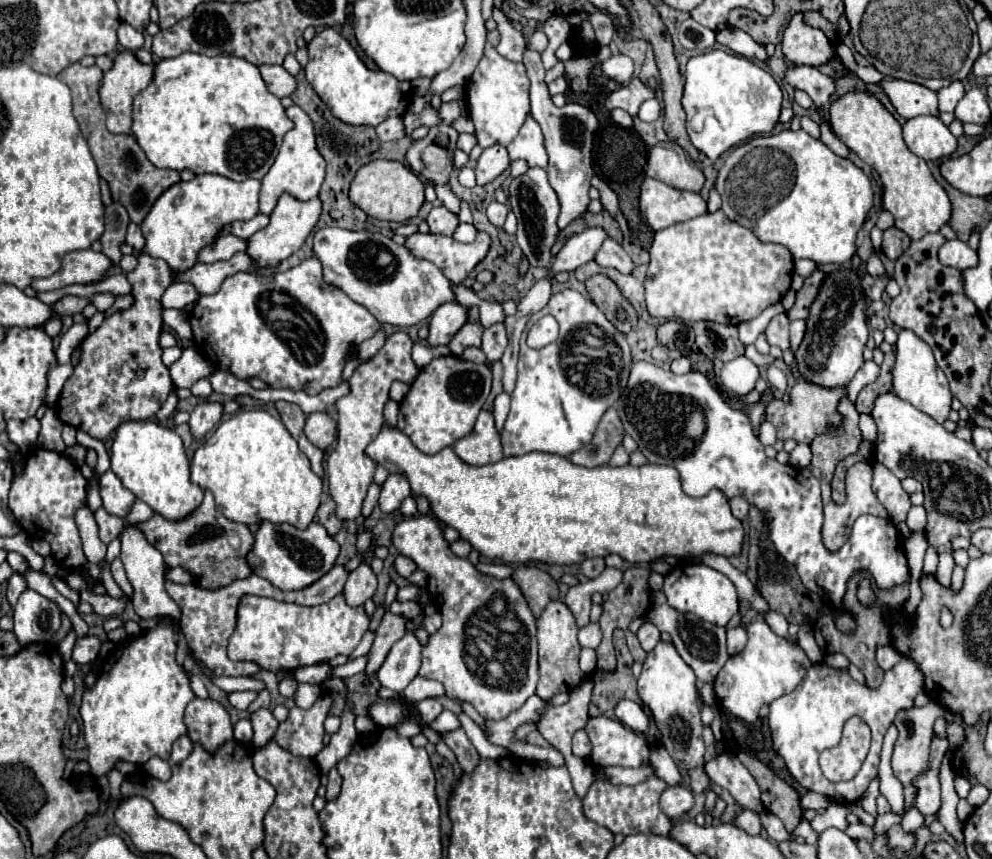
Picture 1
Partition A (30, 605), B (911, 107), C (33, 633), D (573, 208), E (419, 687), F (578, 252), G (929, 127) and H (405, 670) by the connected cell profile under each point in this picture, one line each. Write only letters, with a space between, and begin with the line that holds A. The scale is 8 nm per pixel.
A C
B
D
E
F
G
H

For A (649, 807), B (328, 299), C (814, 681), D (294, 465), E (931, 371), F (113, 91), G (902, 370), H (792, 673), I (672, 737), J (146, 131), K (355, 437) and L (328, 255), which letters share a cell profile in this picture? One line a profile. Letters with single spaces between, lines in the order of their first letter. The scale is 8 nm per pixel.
A
B
C
D
E G
F
H
I
J
K
L

